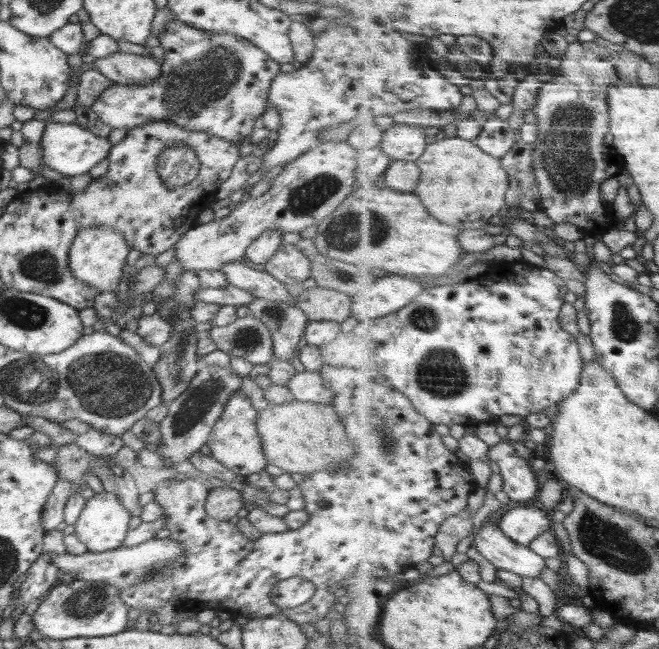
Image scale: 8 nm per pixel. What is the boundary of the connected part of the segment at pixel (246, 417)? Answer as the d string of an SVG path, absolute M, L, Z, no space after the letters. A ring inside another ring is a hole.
M238 390L226 402L224 412L214 422L212 432L206 442L210 447L211 456L226 466L228 470L232 470L236 475L250 476L250 474L262 472L268 466L264 456L262 441L256 428L256 419L258 419L258 412L252 407L250 400L242 390Z

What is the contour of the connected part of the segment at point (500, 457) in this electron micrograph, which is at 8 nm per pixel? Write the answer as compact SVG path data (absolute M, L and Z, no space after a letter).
M510 442L492 446L489 458L500 466L506 480L505 492L514 504L533 503L539 498L544 479L532 468L532 458L522 458Z

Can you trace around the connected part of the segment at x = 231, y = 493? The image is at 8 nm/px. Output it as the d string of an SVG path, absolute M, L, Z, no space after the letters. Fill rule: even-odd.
M228 486L212 488L205 502L206 512L215 519L229 521L243 508L241 492Z

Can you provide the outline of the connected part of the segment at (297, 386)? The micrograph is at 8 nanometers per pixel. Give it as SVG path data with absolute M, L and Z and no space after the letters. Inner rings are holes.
M318 371L295 372L286 383L290 394L299 401L330 404L333 394L326 388Z

